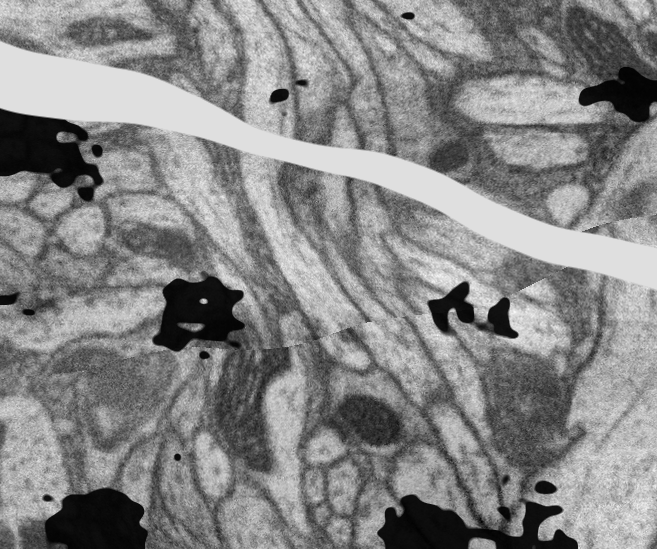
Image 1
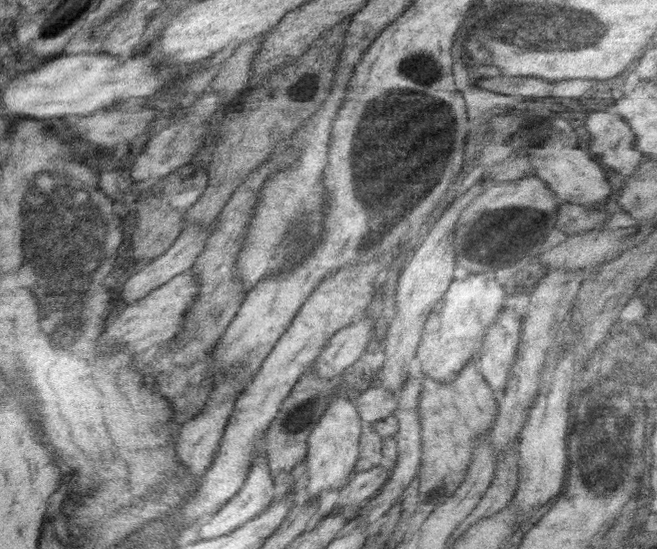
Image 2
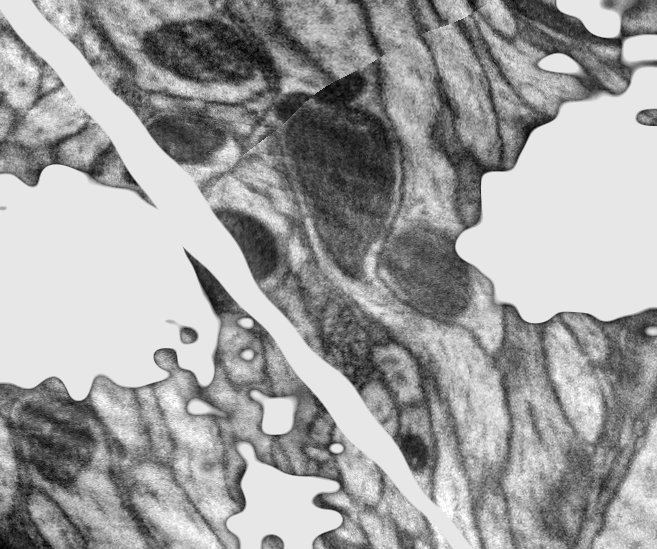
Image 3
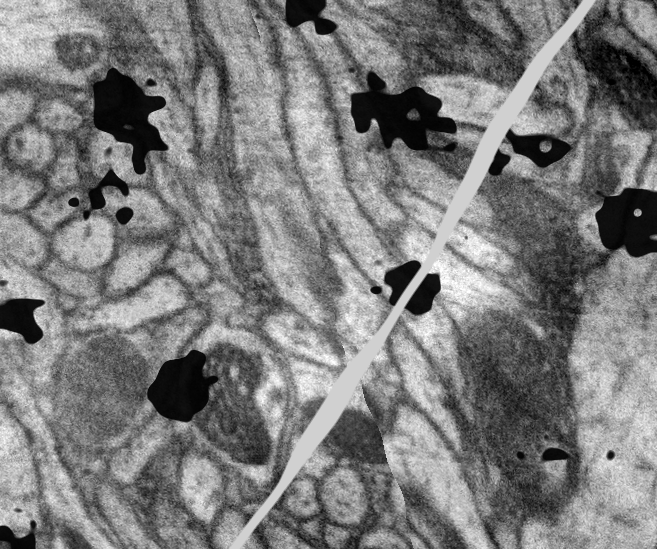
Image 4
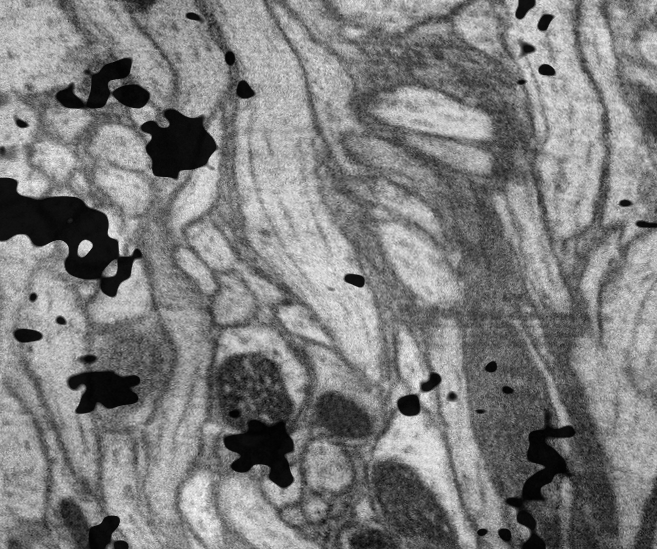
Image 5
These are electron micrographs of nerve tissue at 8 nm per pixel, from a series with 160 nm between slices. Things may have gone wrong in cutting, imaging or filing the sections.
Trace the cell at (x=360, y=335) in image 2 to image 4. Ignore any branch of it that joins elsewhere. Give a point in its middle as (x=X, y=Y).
(x=289, y=332)

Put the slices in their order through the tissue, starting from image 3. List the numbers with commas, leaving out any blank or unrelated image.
3, 2, 1, 4, 5

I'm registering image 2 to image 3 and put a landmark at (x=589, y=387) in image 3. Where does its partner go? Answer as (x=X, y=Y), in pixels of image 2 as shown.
(x=99, y=337)

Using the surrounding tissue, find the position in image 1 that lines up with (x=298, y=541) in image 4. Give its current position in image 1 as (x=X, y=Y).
(x=297, y=541)

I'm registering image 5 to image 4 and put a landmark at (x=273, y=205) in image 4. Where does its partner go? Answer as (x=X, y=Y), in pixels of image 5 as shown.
(x=276, y=196)

